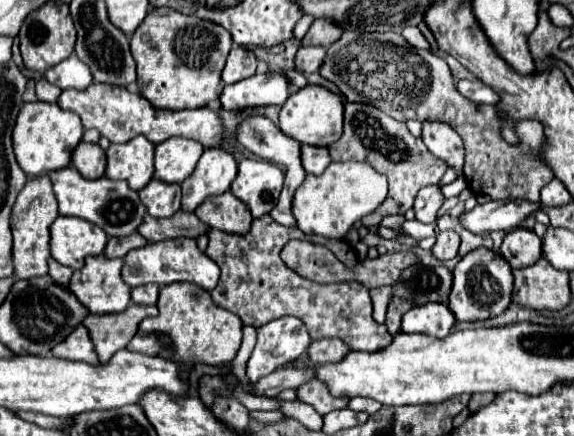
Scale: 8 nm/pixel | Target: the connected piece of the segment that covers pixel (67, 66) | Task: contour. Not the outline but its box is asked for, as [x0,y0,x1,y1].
[45,53,93,89]

